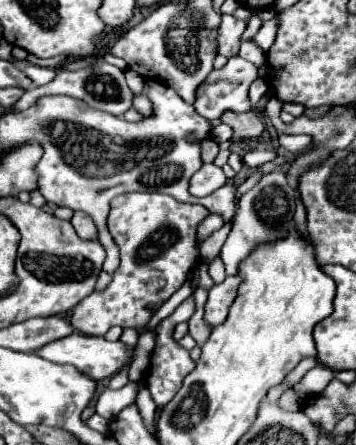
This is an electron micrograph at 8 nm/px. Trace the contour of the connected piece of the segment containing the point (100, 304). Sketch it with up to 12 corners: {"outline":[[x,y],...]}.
{"outline":[[163,193],[111,201],[121,265],[71,325],[137,327],[199,263],[209,215]]}

